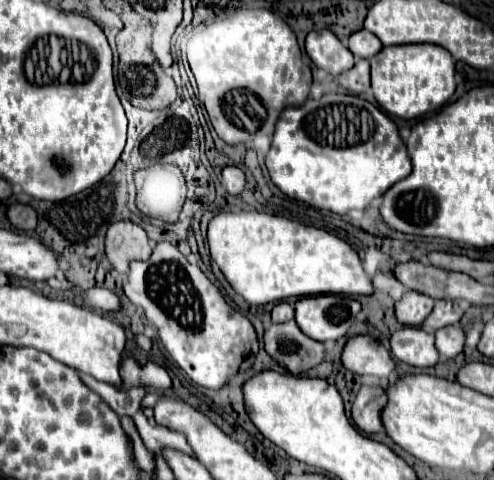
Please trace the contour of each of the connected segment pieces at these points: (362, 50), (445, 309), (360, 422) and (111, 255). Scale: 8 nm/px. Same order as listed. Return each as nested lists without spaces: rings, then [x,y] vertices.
[[[360,29],[350,35],[350,51],[356,59],[370,59],[382,49],[380,39],[374,33],[368,33],[366,29]]]
[[[436,301],[434,311],[430,313],[430,317],[426,317],[424,325],[430,327],[432,331],[442,329],[446,325],[456,325],[462,319],[464,311],[460,309],[460,305],[456,301]]]
[[[382,385],[362,387],[352,405],[352,421],[364,433],[378,433],[382,429],[380,411],[386,405],[386,395]]]
[[[118,221],[110,225],[106,233],[106,255],[112,267],[120,273],[128,273],[130,261],[146,261],[152,249],[142,227],[132,221]]]

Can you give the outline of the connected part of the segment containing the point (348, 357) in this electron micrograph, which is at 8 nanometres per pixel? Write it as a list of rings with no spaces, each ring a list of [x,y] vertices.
[[[354,335],[342,349],[342,365],[356,375],[372,375],[380,381],[394,371],[390,353],[370,335]]]

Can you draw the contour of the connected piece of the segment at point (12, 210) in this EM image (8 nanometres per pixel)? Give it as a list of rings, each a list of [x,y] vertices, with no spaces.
[[[12,203],[8,207],[8,219],[14,227],[18,229],[28,229],[32,231],[38,223],[38,215],[36,211],[30,207],[30,205],[24,205],[24,203]]]

